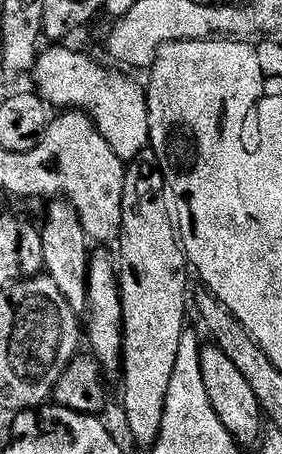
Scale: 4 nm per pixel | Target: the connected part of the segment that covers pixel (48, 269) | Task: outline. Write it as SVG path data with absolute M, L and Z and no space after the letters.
M64 199L50 200L48 205L49 218L46 219L45 225L40 226L45 260L44 272L51 279L55 279L55 285L59 287L59 291L63 291L63 299L71 303L71 311L79 315L88 314L91 242L83 231L83 223L73 205Z

